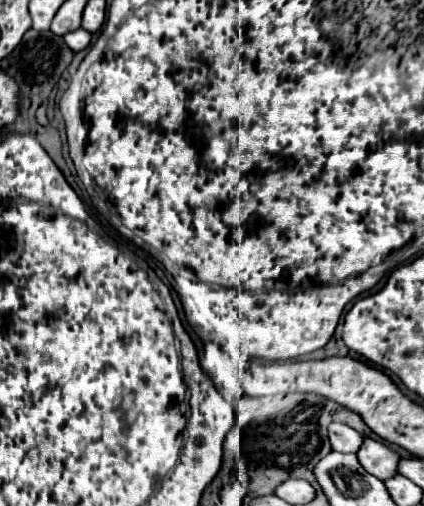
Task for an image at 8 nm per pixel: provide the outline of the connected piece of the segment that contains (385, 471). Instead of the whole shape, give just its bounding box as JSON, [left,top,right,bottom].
[357,438,399,480]

